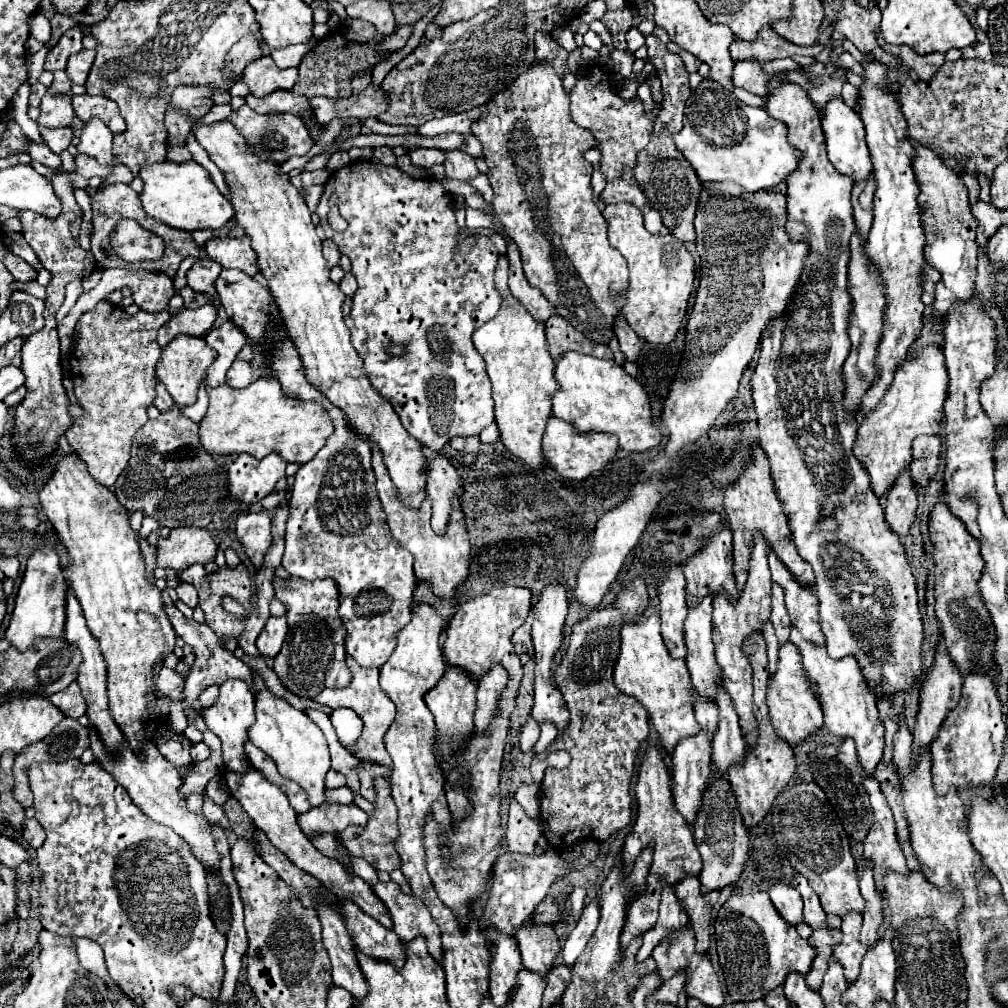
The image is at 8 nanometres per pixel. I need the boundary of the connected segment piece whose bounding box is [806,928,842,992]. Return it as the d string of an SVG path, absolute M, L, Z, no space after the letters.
M824 928L824 930L814 930L812 936L808 938L808 942L816 948L816 960L812 964L812 970L808 972L808 986L812 990L820 990L820 984L822 984L822 978L828 970L828 962L832 958L832 948L836 944L840 944L842 940L842 932L840 930L832 930L832 928Z

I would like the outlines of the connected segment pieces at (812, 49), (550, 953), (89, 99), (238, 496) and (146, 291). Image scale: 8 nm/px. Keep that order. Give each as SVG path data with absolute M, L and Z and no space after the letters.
M830 24L818 37L814 46L796 46L788 40L784 40L782 36L778 36L772 28L768 30L760 30L760 38L756 42L744 42L744 40L736 40L732 44L732 58L734 62L742 62L742 60L750 60L756 58L758 62L770 62L776 58L790 58L794 54L802 54L802 56L816 56L824 48L830 47L832 43L833 25Z
M528 920L518 932L516 940L522 952L522 964L526 970L532 970L540 976L546 976L552 970L556 956L560 952L558 936L552 926L536 926Z
M82 94L82 96L74 96L72 104L74 104L76 116L82 122L90 122L92 118L100 118L114 134L122 134L126 130L126 122L118 112L116 102L112 102L110 98Z
M276 452L262 460L248 454L228 454L224 456L224 462L228 470L230 498L246 504L248 508L274 490L286 468L286 460Z
M112 268L112 270L102 272L102 280L98 282L98 286L96 286L92 292L82 294L82 296L78 298L78 302L72 306L72 310L66 314L66 318L58 322L58 336L60 336L60 344L62 344L62 352L64 352L64 354L68 354L68 350L70 350L70 340L72 340L72 332L74 332L74 326L76 326L76 320L78 320L84 312L92 310L92 308L94 308L100 300L104 300L112 290L118 290L118 288L124 288L124 286L128 286L128 288L132 290L132 300L134 300L134 304L136 304L140 310L146 310L146 312L162 312L162 310L168 306L170 298L174 296L172 280L170 280L164 272L160 272L160 270L122 270L122 268Z

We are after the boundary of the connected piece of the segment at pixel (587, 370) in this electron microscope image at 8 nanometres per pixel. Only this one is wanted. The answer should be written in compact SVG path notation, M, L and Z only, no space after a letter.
M568 352L564 354L556 364L556 380L560 382L560 390L552 398L552 410L556 418L566 420L580 432L606 432L614 434L620 440L620 448L628 452L644 452L652 450L662 442L662 432L654 428L652 420L652 408L650 408L650 396L648 392L630 376L624 372L622 366L618 366L614 360L598 360L586 354Z

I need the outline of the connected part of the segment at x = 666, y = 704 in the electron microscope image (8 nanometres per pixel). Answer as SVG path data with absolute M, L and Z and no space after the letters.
M638 618L622 626L622 652L614 668L614 684L622 694L634 696L648 712L648 718L658 732L660 746L672 754L682 738L700 732L700 724L694 718L692 682L684 660L676 660L668 654L660 636L660 618Z

